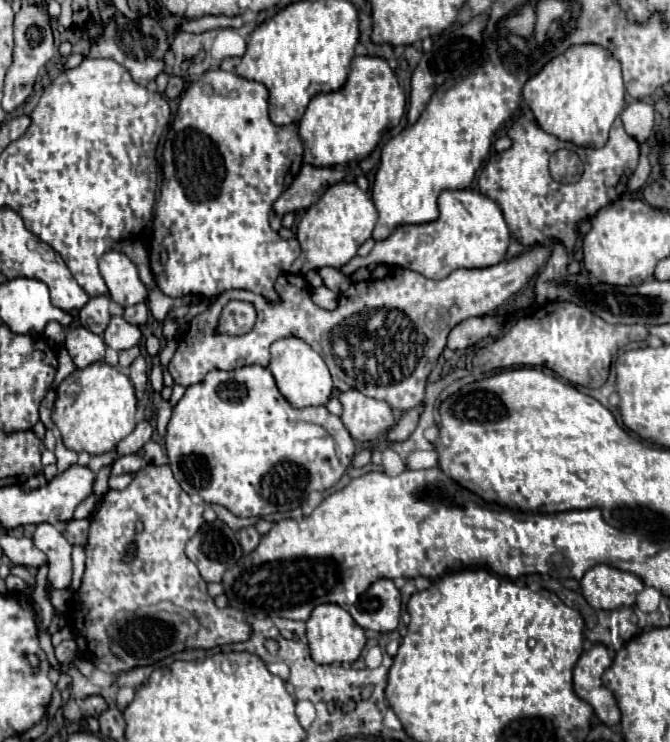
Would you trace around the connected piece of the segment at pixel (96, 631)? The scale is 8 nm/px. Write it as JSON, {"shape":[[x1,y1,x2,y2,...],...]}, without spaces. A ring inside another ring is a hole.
{"shape":[[147,465,137,471,135,479,123,491,109,489,103,495,99,509,91,517,91,533,85,547,87,561,79,587,81,607,73,607,71,611,79,655,87,657,97,669,115,675,125,671,123,661,111,657,107,637,107,625,115,613,123,609,171,603,195,613,203,625,209,621,215,645,237,643,251,637,251,627,245,623,243,613,231,607,215,607,213,599,207,595,207,583,201,579,199,569,191,567,191,561,185,557,185,543,205,521,203,509,201,503,193,503,181,489,169,465],[137,521,143,523,141,533,135,533],[131,541,135,541,137,553,131,563,125,563,123,553]]}

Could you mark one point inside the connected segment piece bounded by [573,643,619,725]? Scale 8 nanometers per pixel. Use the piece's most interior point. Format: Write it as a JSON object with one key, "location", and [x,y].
{"location":[587,672]}

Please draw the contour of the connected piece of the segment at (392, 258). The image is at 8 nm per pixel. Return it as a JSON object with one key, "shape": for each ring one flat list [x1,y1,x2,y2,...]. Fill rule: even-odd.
{"shape":[[470,188,461,191,443,191,439,195,439,219,425,225,405,225,399,227,385,241,375,243,373,251,365,257,367,263,357,263,353,257,339,271,343,275,351,275,355,269,363,265,387,263,391,267,403,267,417,273,423,273,429,279,443,279,451,271,459,267,489,267,497,265,507,257,507,247,511,243,511,233,503,219,501,207]]}

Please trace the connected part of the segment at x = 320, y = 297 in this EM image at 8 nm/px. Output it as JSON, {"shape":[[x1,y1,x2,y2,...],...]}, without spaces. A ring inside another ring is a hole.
{"shape":[[325,285,313,289,313,303,319,305,321,309,327,309,327,311,333,311,337,307,337,293,333,293,331,289,327,289]]}

